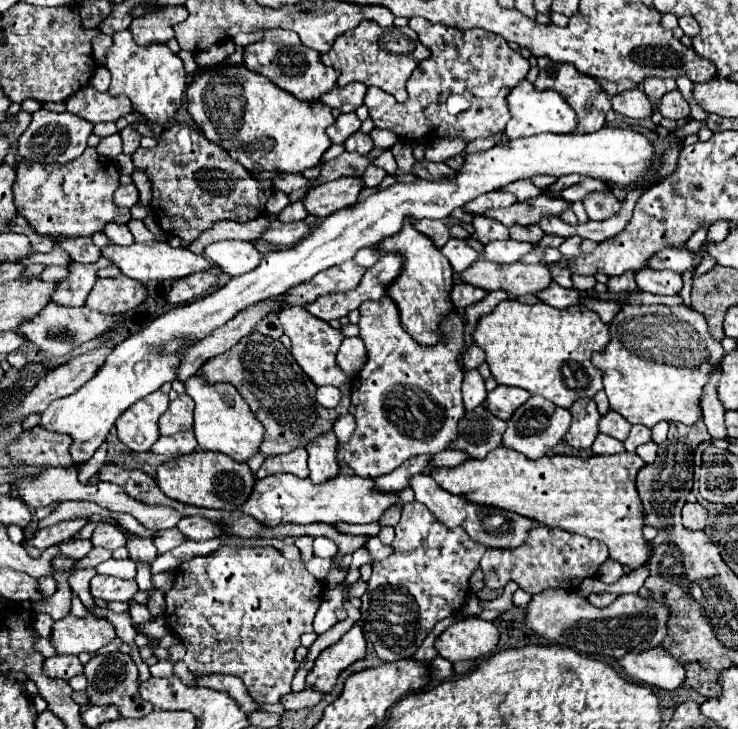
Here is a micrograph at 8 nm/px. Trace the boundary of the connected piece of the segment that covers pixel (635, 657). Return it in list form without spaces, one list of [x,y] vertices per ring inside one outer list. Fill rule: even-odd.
[[[662,646],[640,654],[626,654],[618,664],[632,680],[662,690],[676,690],[686,678],[684,666]]]

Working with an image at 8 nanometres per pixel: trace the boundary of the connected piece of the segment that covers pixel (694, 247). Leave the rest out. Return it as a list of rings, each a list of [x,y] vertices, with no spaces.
[[[702,227],[699,228],[690,238],[690,240],[688,240],[688,242],[686,243],[687,247],[694,252],[695,254],[698,253],[701,245],[704,243],[704,241],[706,240],[706,236],[708,233],[708,228],[706,227]]]

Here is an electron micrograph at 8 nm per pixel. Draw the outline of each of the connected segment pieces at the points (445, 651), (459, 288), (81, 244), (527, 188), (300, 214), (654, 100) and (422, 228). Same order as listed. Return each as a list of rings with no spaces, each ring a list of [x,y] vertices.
[[[462,618],[448,626],[434,642],[438,654],[450,662],[488,656],[498,646],[498,630],[482,618]]]
[[[456,282],[452,292],[450,292],[450,298],[452,298],[452,304],[462,312],[466,306],[480,302],[486,294],[488,292],[482,290],[482,288],[476,288],[476,286],[470,286],[470,284],[464,284],[464,282]]]
[[[68,238],[68,242],[58,242],[58,246],[62,246],[72,256],[72,260],[80,264],[92,264],[102,256],[100,248],[94,246],[92,238]]]
[[[514,182],[514,186],[506,186],[506,188],[502,188],[502,190],[514,192],[514,194],[518,196],[518,200],[522,200],[522,202],[524,202],[524,198],[532,198],[532,196],[542,194],[532,182]]]
[[[302,202],[288,204],[288,206],[278,214],[278,218],[280,218],[282,222],[298,222],[298,220],[304,220],[306,216],[308,216],[308,212],[306,212],[306,208],[304,208]]]
[[[648,78],[646,82],[642,82],[642,88],[644,88],[644,94],[648,96],[652,108],[656,108],[658,106],[658,100],[666,92],[676,90],[676,82],[672,78]]]
[[[446,218],[446,220],[418,220],[418,222],[412,222],[412,226],[418,232],[426,234],[434,242],[436,248],[442,248],[450,240],[450,226],[452,224],[458,224],[458,220]]]

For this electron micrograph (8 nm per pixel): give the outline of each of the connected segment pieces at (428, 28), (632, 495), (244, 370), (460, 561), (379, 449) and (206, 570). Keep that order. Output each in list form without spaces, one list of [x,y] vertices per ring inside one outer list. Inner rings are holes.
[[[410,18],[408,26],[432,54],[410,76],[406,102],[400,104],[384,90],[368,88],[364,104],[370,110],[376,128],[388,128],[402,138],[412,138],[410,134],[416,134],[416,140],[422,142],[430,138],[462,138],[470,142],[504,132],[504,126],[510,120],[506,96],[528,74],[528,60],[522,58],[520,52],[514,52],[502,36],[482,28],[456,30],[452,26],[432,24],[426,18]],[[450,94],[462,94],[468,98],[470,108],[456,116],[448,114],[446,98]]]
[[[498,446],[488,454],[486,460],[464,460],[456,468],[436,468],[432,472],[432,478],[444,490],[464,496],[476,504],[488,504],[502,510],[510,510],[520,516],[532,518],[548,528],[560,528],[566,532],[574,532],[574,534],[604,542],[608,546],[612,560],[620,562],[622,566],[628,566],[630,570],[636,570],[640,566],[646,566],[652,556],[650,544],[642,534],[642,528],[644,528],[644,518],[640,514],[642,502],[636,492],[636,474],[642,466],[644,462],[642,458],[638,458],[636,452],[620,452],[612,456],[590,456],[586,460],[574,458],[574,456],[572,458],[542,456],[538,460],[530,460],[520,452]]]
[[[252,332],[246,338],[242,338],[242,342],[238,342],[238,346],[234,346],[226,354],[208,360],[200,372],[210,384],[230,382],[242,394],[250,410],[264,424],[266,432],[260,444],[260,452],[264,456],[286,454],[298,446],[306,446],[310,438],[332,430],[332,424],[336,416],[340,416],[340,410],[346,412],[348,408],[346,402],[342,402],[334,410],[320,406],[314,398],[316,386],[296,364],[288,348],[282,342],[274,342],[272,338],[266,338],[258,332]]]
[[[410,502],[402,508],[402,518],[394,530],[394,554],[372,566],[374,572],[360,608],[364,632],[384,662],[412,658],[434,624],[462,608],[470,594],[468,580],[486,552],[486,546],[474,542],[464,528],[444,526],[420,502]]]
[[[382,296],[380,300],[368,300],[360,306],[360,338],[366,346],[368,362],[364,368],[356,374],[356,380],[352,380],[352,404],[348,412],[356,420],[356,430],[350,436],[348,442],[338,444],[336,450],[336,462],[338,466],[348,466],[356,476],[362,478],[378,478],[392,470],[396,470],[404,460],[418,456],[418,454],[438,454],[450,446],[450,442],[458,436],[456,426],[458,420],[464,414],[460,384],[462,384],[462,368],[456,362],[456,356],[460,354],[464,346],[464,320],[460,312],[450,314],[444,320],[444,340],[438,344],[438,348],[418,346],[402,330],[400,326],[400,314],[390,296]]]
[[[222,546],[216,552],[212,552],[210,556],[196,556],[184,564],[180,564],[180,568],[176,570],[176,580],[174,580],[174,588],[170,592],[166,592],[166,610],[164,610],[164,618],[170,626],[170,632],[176,634],[180,638],[180,642],[186,648],[186,656],[184,662],[188,666],[188,670],[192,674],[232,674],[242,678],[248,694],[260,702],[260,704],[276,704],[280,702],[282,696],[290,694],[290,682],[296,674],[296,664],[294,664],[294,650],[300,646],[300,636],[304,632],[312,632],[312,620],[314,614],[320,608],[322,602],[322,594],[324,594],[324,586],[306,570],[306,566],[302,562],[290,562],[286,560],[276,548],[264,546],[264,548],[236,548],[236,546]]]

